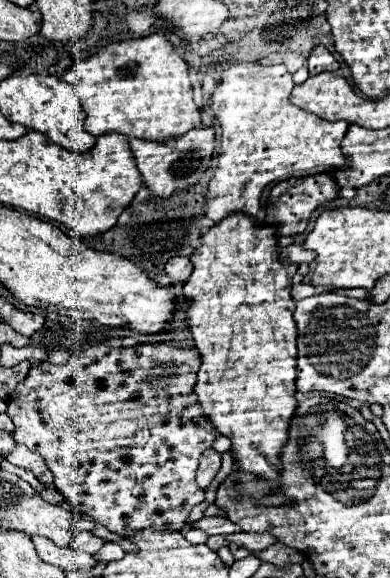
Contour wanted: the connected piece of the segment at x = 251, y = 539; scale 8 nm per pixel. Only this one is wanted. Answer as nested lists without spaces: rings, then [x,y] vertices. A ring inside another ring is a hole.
[[[240,532],[240,534],[226,536],[226,540],[238,544],[238,546],[250,550],[250,552],[262,552],[262,550],[266,550],[266,548],[270,548],[272,544],[278,542],[278,540],[276,540],[272,534],[268,534],[268,532],[264,532],[264,534],[244,534],[244,532]]]

